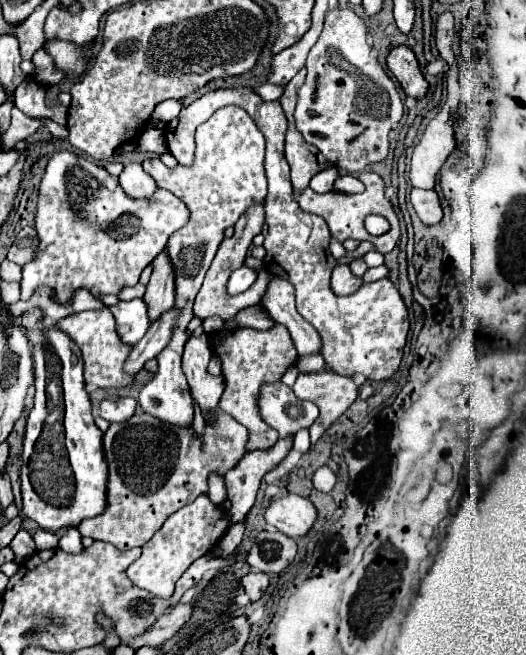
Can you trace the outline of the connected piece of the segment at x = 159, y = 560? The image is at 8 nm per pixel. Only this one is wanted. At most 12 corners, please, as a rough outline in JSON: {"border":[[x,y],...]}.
{"border":[[200,495],[166,519],[128,567],[140,589],[168,599],[194,559],[230,523]]}

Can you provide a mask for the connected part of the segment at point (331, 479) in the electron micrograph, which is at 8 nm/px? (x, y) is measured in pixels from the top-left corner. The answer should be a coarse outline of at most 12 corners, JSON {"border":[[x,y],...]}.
{"border":[[320,467],[312,481],[322,493],[330,493],[336,485],[336,473]]}

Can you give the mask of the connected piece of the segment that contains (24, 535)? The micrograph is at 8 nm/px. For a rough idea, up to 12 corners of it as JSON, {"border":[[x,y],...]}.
{"border":[[20,529],[12,539],[16,563],[36,551],[32,535]]}

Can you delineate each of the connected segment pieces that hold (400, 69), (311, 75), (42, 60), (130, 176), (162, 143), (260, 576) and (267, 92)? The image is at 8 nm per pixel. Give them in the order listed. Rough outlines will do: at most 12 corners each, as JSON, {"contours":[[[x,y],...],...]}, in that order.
{"contours":[[[410,47],[388,55],[388,69],[404,93],[422,99],[428,81]],[[352,9],[326,15],[296,127],[348,173],[404,105]],[[44,49],[34,55],[38,73],[32,77],[40,85],[58,85],[64,73],[54,67]],[[128,163],[120,187],[132,199],[150,199],[158,187],[142,169]],[[150,129],[138,137],[136,149],[162,155],[168,151],[164,131]],[[260,571],[242,577],[246,595],[258,601],[270,585],[270,577]],[[264,83],[256,87],[262,99],[280,99],[284,87],[274,83]]]}

